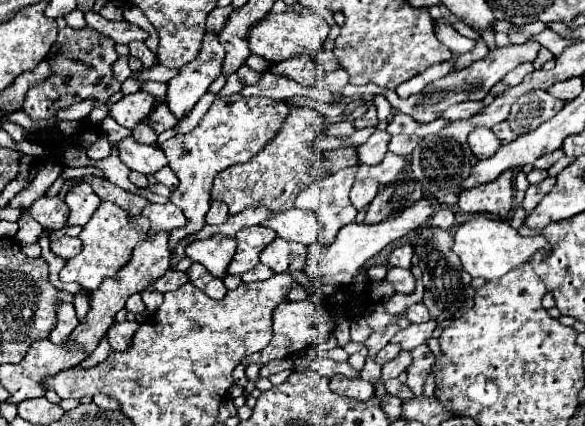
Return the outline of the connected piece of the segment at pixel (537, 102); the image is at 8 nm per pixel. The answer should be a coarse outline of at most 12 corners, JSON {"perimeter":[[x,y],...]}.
{"perimeter":[[533,90],[511,106],[517,134],[553,118],[565,102]]}

